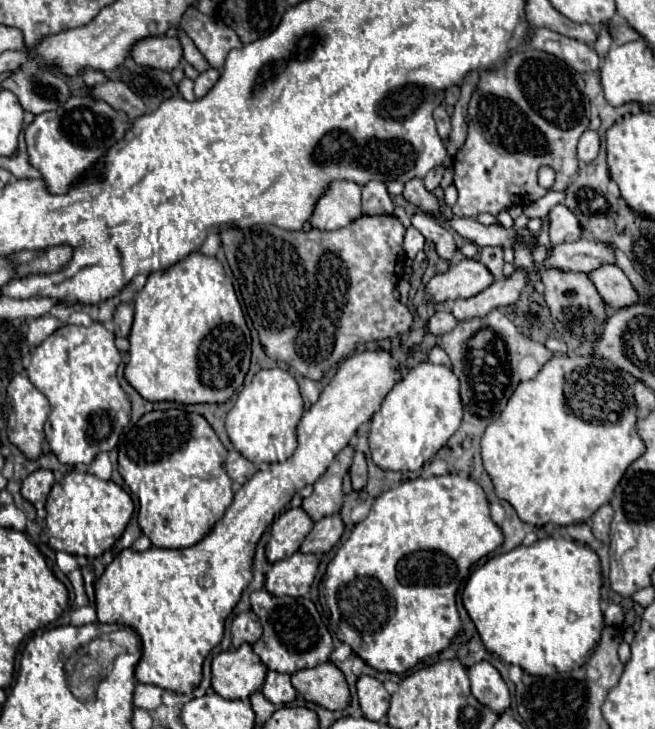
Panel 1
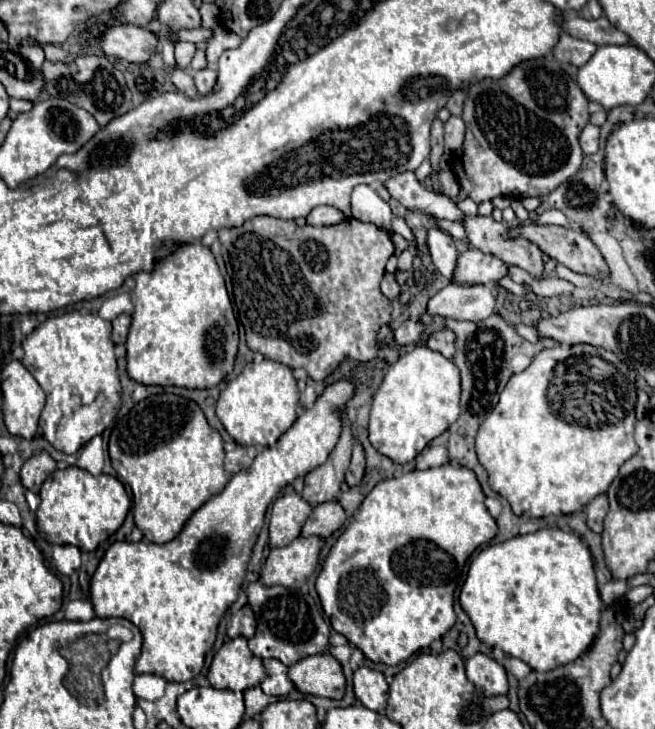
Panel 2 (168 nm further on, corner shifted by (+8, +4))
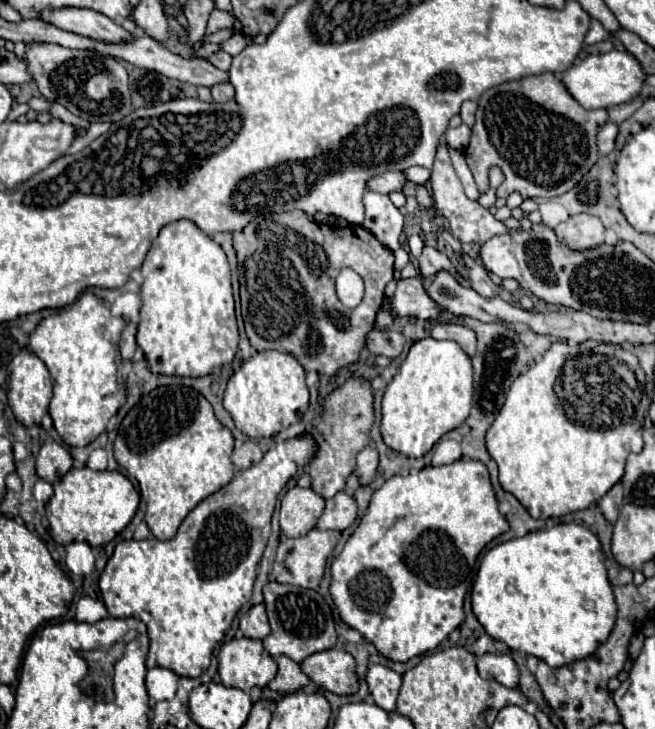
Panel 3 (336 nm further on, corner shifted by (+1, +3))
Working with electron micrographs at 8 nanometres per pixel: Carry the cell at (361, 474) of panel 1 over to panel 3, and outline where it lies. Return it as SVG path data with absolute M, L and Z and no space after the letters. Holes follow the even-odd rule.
M366 446L358 454L356 462L358 464L356 464L356 472L354 474L360 478L360 484L362 486L370 484L374 480L374 476L376 476L376 468L378 468L378 450L372 448L372 446Z

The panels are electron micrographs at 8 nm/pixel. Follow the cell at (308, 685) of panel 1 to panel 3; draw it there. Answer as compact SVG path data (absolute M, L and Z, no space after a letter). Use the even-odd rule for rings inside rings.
M330 648L318 654L312 654L302 662L302 672L310 676L322 690L334 694L356 694L358 678L356 678L356 662L354 656L346 650Z

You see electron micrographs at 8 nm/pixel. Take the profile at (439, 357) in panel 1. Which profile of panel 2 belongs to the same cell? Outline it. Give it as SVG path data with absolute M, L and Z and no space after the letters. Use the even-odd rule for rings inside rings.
M441 329L437 333L433 333L429 339L427 339L427 347L429 349L435 349L439 353L443 353L443 357L451 359L453 353L455 353L455 335L447 329Z

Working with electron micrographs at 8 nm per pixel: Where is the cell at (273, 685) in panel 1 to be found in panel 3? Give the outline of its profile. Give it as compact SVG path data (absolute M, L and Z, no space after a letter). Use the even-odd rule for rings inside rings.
M276 656L274 660L278 664L278 674L268 684L270 690L280 692L280 694L290 694L290 692L296 692L296 690L304 688L310 682L310 678L300 670L298 662L294 662L286 656Z

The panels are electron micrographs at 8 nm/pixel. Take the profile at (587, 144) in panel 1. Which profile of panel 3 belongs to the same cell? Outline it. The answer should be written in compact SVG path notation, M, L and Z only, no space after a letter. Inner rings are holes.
M608 122L608 124L604 124L600 128L600 132L598 132L598 148L600 148L600 154L610 154L614 150L616 136L618 136L618 124Z

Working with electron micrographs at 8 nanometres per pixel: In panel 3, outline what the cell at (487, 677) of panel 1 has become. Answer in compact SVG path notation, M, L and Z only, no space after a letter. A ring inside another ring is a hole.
M484 654L478 658L478 672L482 678L496 680L508 688L518 686L518 668L508 654Z

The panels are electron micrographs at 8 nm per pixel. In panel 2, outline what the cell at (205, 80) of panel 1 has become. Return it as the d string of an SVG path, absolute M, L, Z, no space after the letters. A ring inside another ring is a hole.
M205 67L205 69L193 73L193 81L195 81L195 85L197 85L199 95L207 95L207 93L213 89L215 79L217 79L215 67Z

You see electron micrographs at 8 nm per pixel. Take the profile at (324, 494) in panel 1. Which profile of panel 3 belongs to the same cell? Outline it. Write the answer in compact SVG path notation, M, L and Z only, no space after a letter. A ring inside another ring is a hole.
M350 378L332 390L322 404L322 420L310 430L316 438L316 456L308 464L312 476L312 490L324 498L332 498L344 490L346 478L356 468L356 454L370 442L370 426L374 424L374 396L372 386L364 378Z

